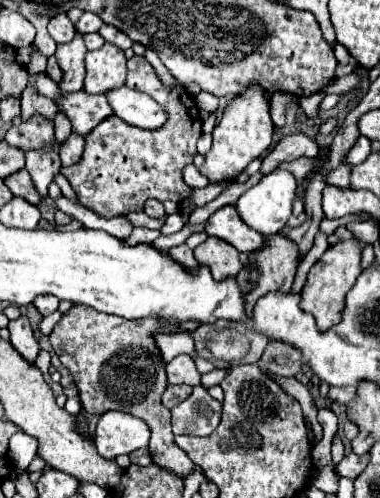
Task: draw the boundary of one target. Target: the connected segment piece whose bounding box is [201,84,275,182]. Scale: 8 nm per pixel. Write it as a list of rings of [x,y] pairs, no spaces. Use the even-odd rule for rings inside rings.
[[[249,84],[243,94],[235,96],[231,104],[223,110],[221,122],[213,128],[213,146],[205,154],[205,164],[201,174],[205,174],[211,182],[219,182],[225,178],[237,178],[245,166],[259,158],[273,140],[273,122],[269,116],[269,98],[267,92],[259,84]]]

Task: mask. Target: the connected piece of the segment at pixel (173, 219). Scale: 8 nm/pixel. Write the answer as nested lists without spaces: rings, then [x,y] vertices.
[[[175,212],[173,216],[169,216],[169,218],[167,218],[165,226],[161,228],[161,234],[173,234],[173,232],[179,232],[183,226],[185,226],[183,218],[181,218],[181,216]]]

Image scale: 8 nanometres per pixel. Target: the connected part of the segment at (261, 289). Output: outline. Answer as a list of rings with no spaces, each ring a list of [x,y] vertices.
[[[271,234],[265,236],[267,238],[267,246],[263,246],[263,250],[255,250],[251,254],[239,254],[241,256],[241,264],[243,268],[237,274],[237,282],[245,294],[245,308],[247,314],[251,314],[253,304],[259,296],[271,292],[271,290],[283,290],[289,292],[295,280],[295,272],[299,266],[299,258],[297,258],[297,250],[295,250],[295,242],[291,242],[291,238],[283,236],[283,234]]]

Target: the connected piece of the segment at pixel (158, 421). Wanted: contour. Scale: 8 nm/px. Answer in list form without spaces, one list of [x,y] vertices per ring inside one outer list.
[[[73,306],[49,334],[55,354],[75,378],[79,398],[89,414],[107,410],[125,410],[141,420],[151,430],[149,450],[153,462],[185,478],[193,470],[191,458],[175,444],[171,430],[171,410],[161,404],[161,394],[167,388],[165,366],[153,342],[153,332],[159,332],[159,318],[125,320],[103,314],[87,306]]]

